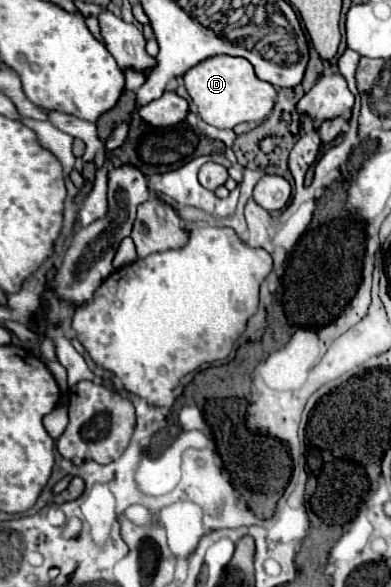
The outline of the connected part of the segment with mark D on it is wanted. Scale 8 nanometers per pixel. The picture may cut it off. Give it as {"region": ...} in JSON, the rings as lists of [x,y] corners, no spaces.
{"region":[[[216,56],[200,62],[200,66],[194,66],[186,72],[184,84],[188,90],[188,96],[198,108],[198,116],[216,128],[234,128],[236,124],[250,122],[250,124],[262,124],[268,114],[274,108],[276,100],[276,88],[268,82],[262,82],[256,78],[252,64],[244,58],[232,58],[232,56]]]}

